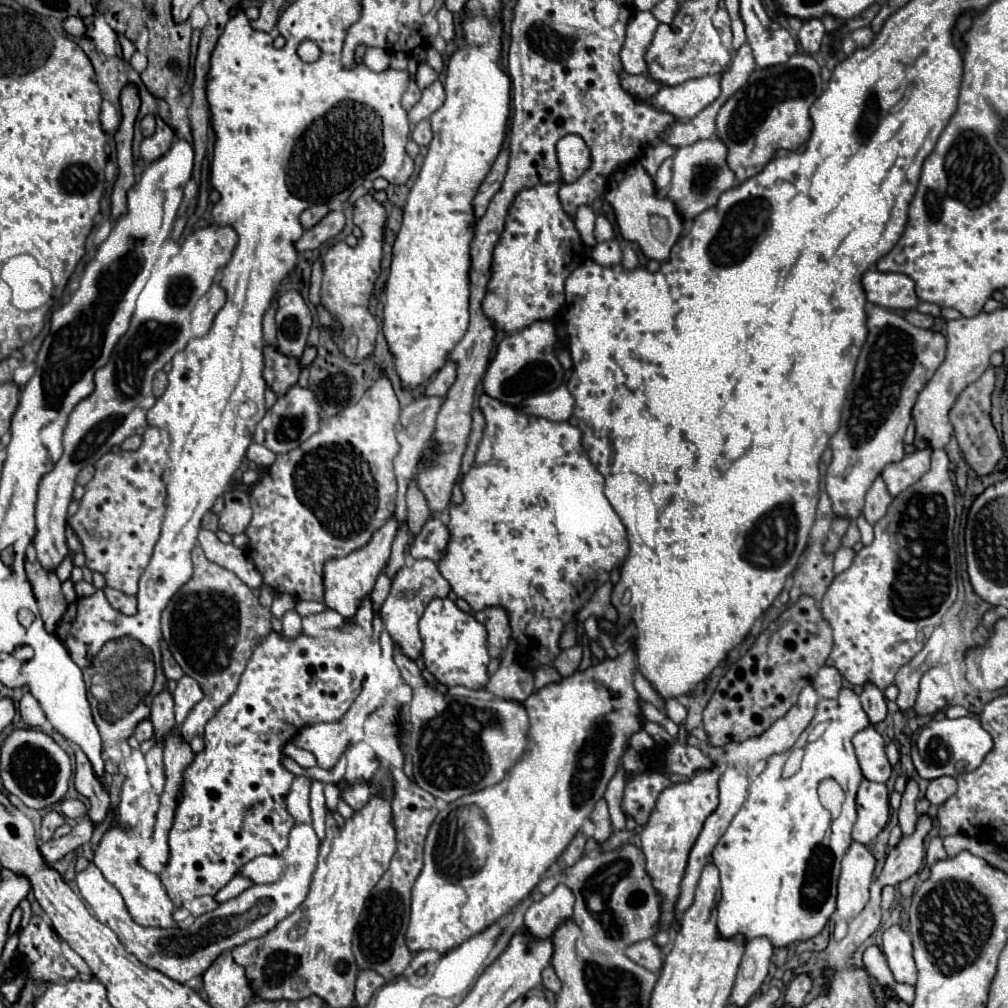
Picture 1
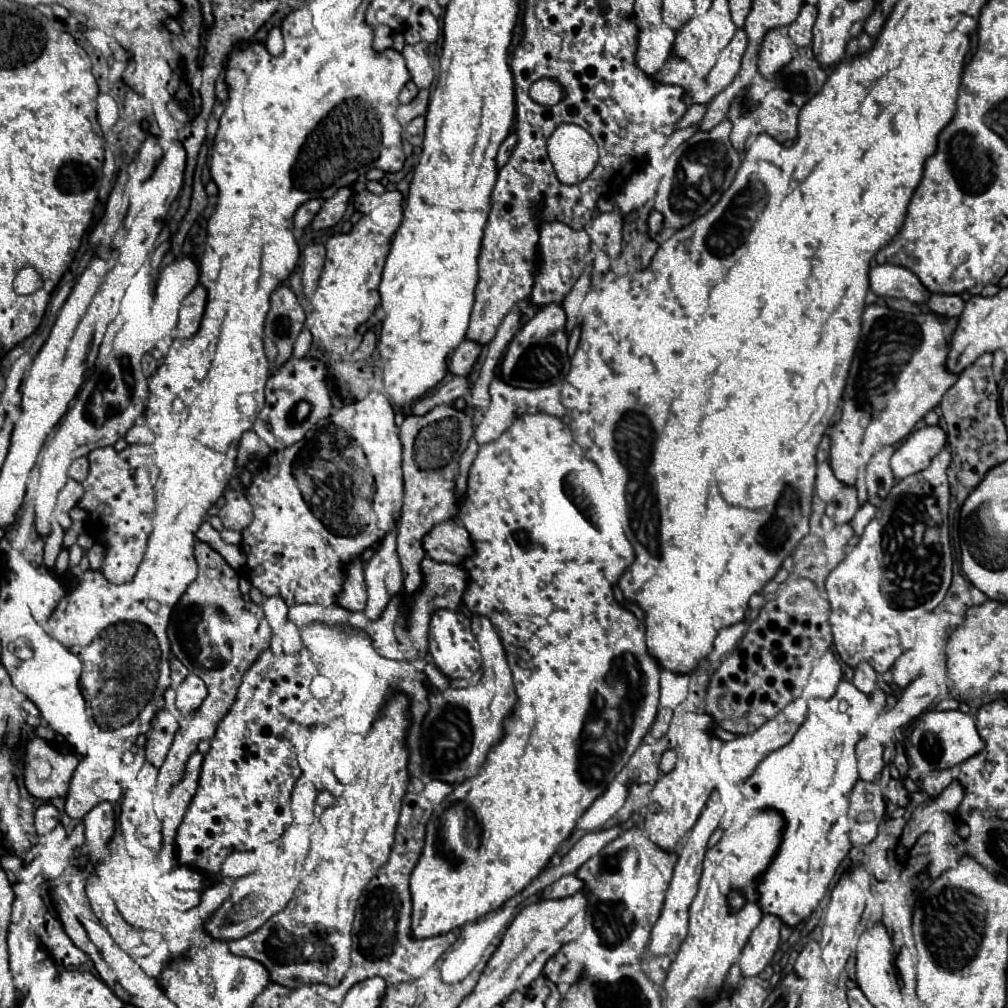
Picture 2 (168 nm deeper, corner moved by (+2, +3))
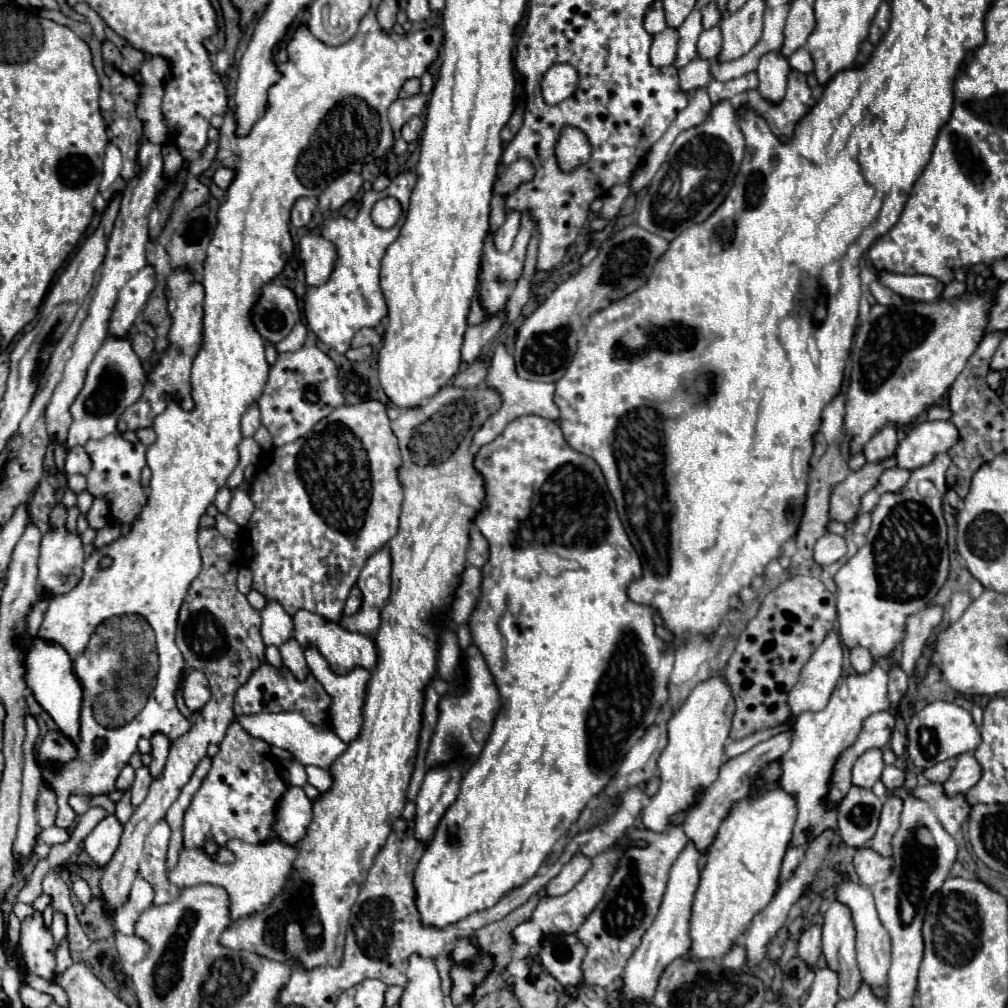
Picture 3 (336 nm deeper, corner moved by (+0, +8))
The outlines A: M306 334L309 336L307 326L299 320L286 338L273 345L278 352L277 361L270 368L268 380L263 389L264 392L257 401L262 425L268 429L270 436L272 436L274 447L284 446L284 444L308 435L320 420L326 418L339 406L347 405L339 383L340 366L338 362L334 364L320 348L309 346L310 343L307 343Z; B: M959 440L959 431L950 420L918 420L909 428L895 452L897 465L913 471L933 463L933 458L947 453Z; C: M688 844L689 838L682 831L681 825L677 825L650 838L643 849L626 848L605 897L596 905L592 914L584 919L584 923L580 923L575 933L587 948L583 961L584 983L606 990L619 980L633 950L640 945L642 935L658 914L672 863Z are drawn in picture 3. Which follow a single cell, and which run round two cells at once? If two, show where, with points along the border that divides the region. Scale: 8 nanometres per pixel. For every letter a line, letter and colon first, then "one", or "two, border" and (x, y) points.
A: two, border (307, 343), (292, 351), (278, 353)
B: one
C: one

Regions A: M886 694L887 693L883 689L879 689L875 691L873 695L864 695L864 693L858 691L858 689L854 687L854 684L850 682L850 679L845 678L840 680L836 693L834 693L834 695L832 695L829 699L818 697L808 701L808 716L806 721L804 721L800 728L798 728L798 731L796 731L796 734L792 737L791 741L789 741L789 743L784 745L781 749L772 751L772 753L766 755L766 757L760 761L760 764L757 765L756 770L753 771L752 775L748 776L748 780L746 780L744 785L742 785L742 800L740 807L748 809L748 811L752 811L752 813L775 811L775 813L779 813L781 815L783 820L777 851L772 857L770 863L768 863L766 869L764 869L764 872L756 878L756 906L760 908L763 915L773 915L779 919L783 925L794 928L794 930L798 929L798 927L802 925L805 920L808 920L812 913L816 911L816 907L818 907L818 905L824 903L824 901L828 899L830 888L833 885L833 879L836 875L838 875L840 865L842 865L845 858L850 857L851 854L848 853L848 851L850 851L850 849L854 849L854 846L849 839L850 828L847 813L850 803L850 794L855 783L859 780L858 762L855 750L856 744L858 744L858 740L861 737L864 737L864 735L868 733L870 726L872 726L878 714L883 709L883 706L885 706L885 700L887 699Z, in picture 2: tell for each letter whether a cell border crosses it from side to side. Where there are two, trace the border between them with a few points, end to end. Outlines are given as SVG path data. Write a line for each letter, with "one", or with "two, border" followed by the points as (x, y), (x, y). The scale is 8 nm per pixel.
A: one

